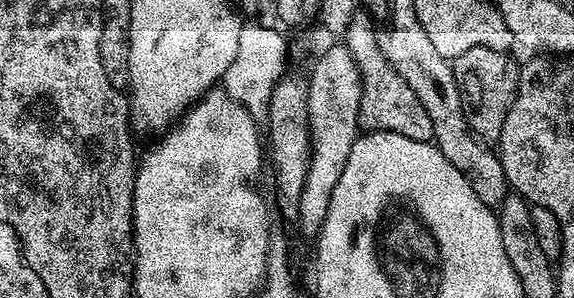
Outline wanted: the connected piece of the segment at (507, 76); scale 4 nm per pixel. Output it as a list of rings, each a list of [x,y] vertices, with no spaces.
[[[484,46],[469,48],[469,52],[461,52],[461,56],[453,60],[455,79],[469,115],[469,125],[475,135],[488,144],[498,143],[505,116],[509,116],[509,108],[519,87],[520,63],[514,62],[505,51],[503,48],[494,50]]]

